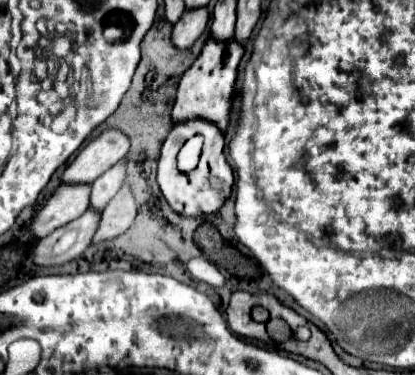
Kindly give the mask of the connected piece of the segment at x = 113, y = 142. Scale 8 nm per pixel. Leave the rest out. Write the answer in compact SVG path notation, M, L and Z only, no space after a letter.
M117 127L105 129L101 135L91 139L85 149L67 165L63 173L65 183L93 183L105 169L115 165L129 153L131 139Z

